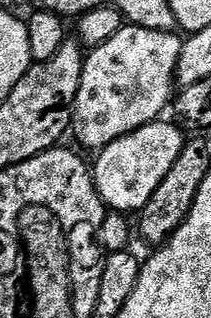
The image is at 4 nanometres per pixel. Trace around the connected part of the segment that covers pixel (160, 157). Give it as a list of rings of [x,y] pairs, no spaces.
[[[160,119],[141,126],[135,133],[113,141],[98,152],[91,170],[96,189],[106,206],[122,213],[140,212],[179,159],[185,141],[186,136],[180,127],[170,120]]]

